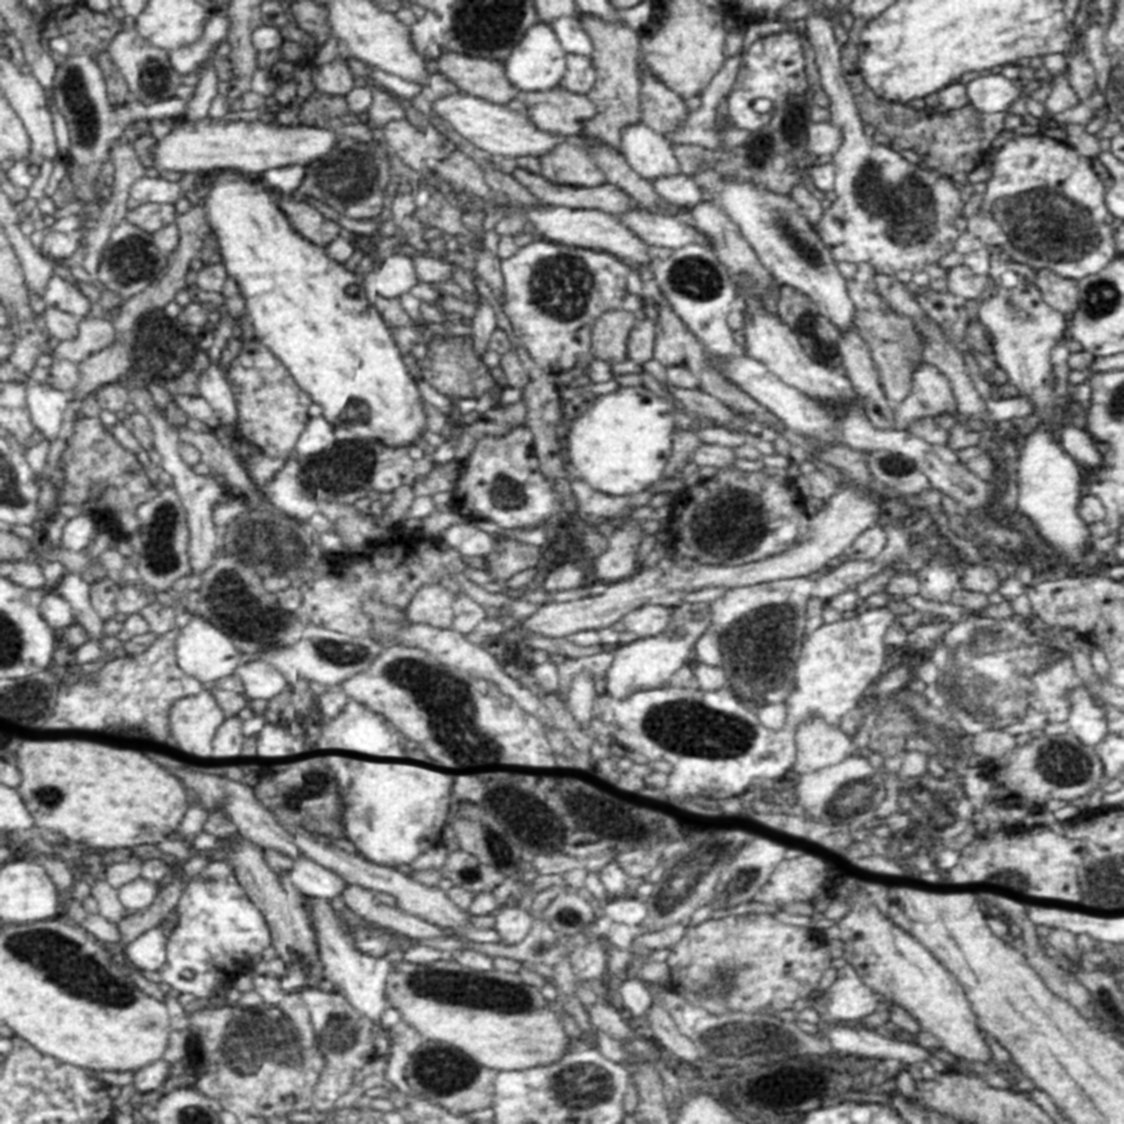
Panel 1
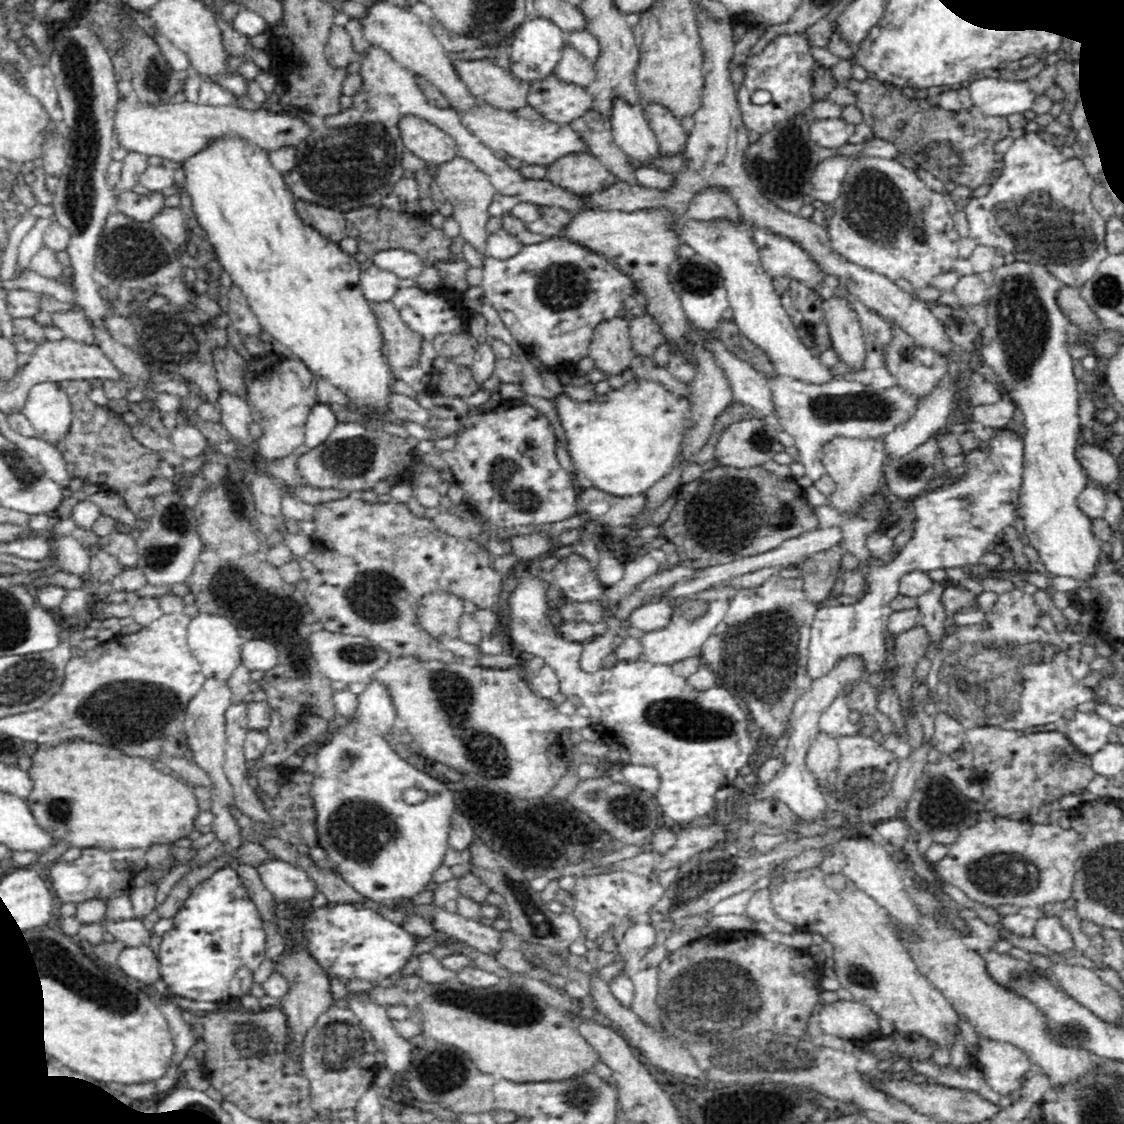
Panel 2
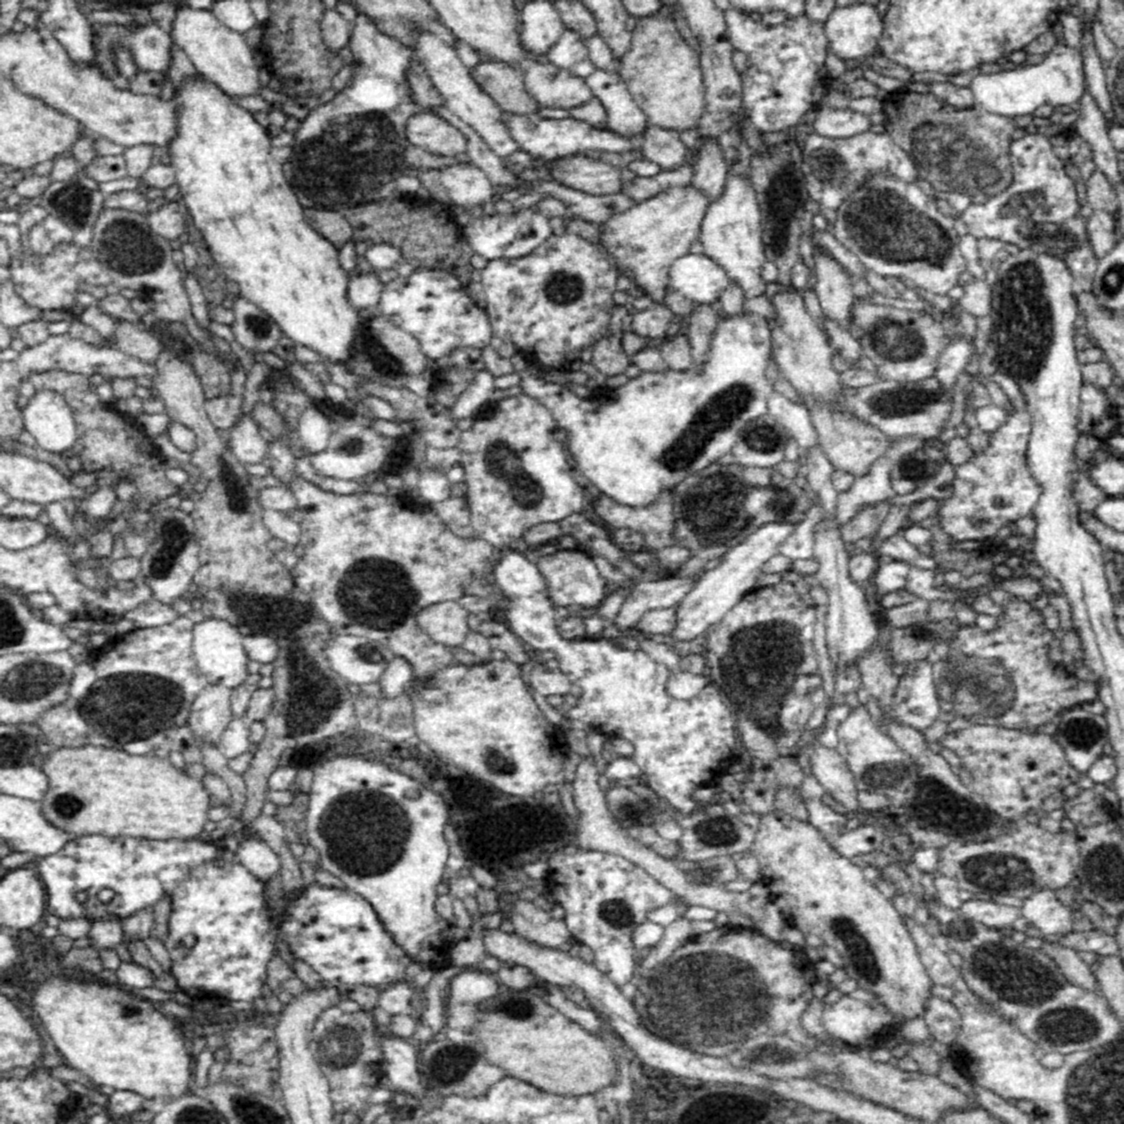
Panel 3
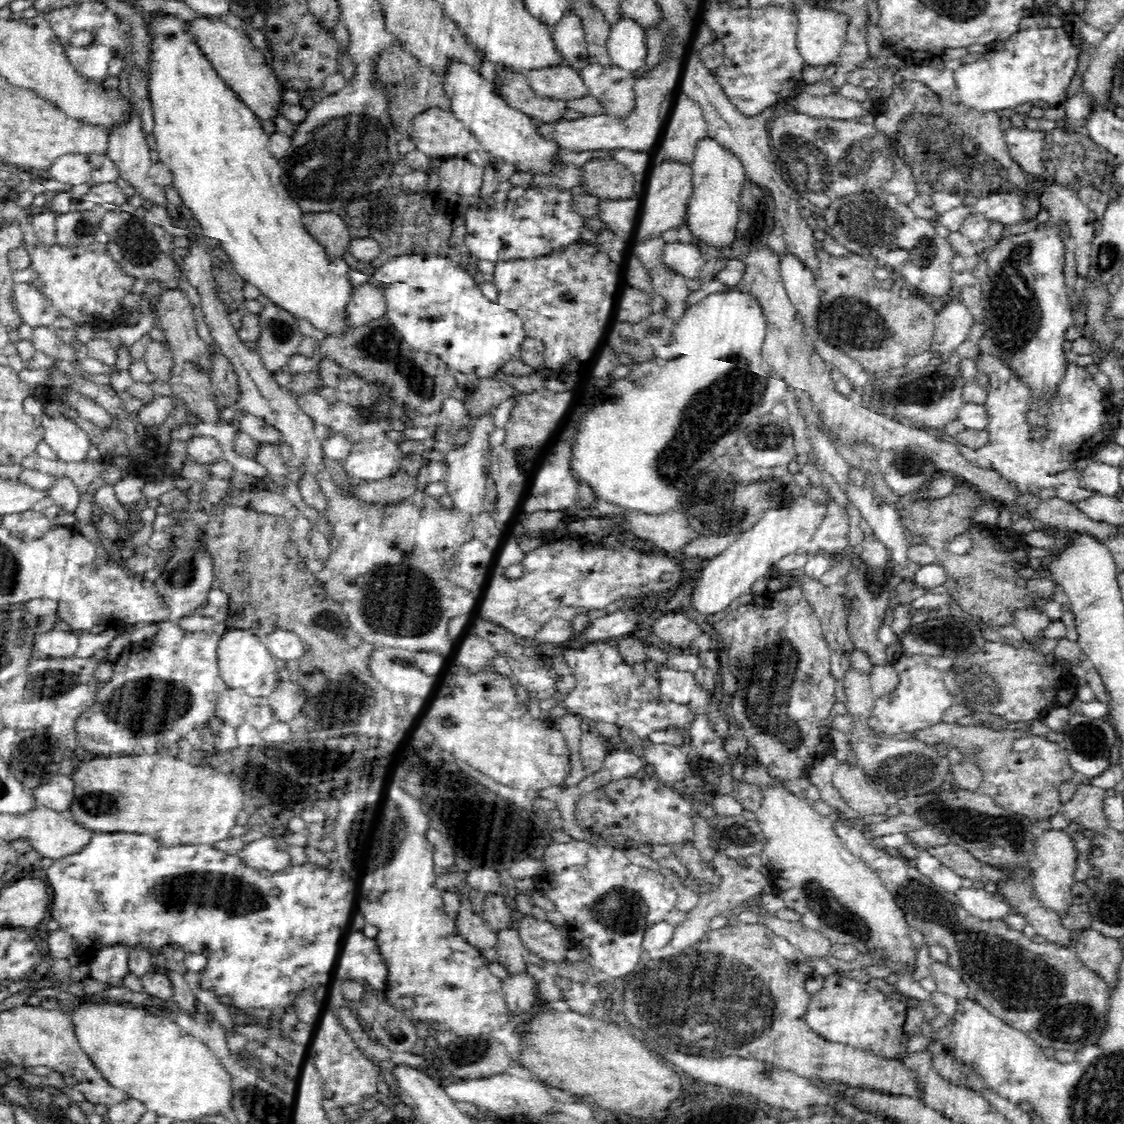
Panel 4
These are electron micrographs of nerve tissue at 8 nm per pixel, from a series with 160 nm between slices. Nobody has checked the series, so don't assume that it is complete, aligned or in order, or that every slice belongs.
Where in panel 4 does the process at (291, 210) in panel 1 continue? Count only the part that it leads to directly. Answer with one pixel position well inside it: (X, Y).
(328, 229)

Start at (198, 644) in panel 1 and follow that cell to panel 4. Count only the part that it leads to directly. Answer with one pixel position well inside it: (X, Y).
(247, 665)

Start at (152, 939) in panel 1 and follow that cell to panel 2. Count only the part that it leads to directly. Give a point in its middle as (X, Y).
(138, 963)

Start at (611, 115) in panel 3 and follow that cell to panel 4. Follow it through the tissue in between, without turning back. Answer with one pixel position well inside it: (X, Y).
(613, 87)

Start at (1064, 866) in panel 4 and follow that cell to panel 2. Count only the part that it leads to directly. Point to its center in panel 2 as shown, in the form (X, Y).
(1049, 931)

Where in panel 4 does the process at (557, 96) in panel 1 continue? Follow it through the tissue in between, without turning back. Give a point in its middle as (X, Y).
(562, 83)

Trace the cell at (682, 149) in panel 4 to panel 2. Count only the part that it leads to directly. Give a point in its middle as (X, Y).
(713, 205)

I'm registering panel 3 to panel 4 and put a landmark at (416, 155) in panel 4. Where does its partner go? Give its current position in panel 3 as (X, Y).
(416, 154)

